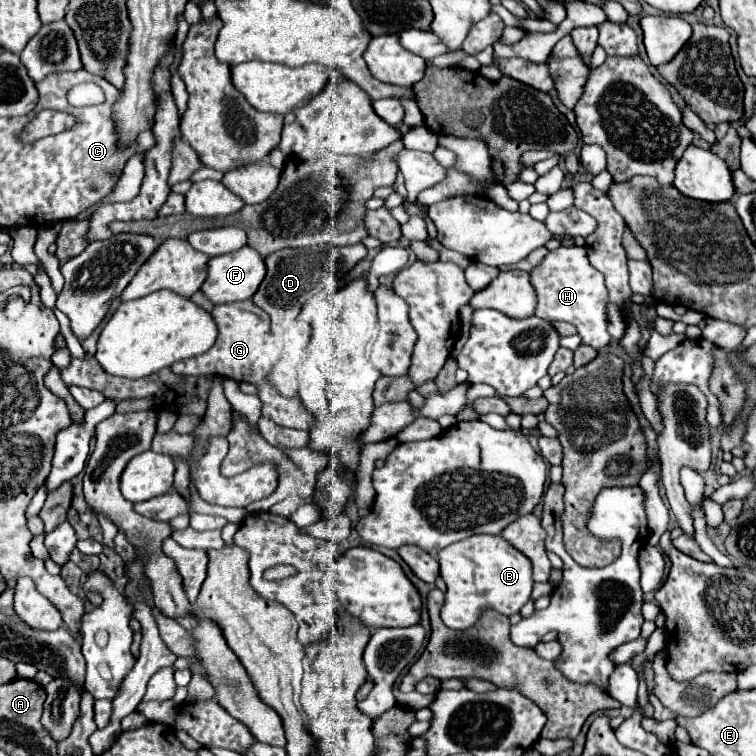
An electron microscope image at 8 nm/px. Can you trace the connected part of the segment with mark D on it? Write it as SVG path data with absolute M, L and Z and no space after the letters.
M349 245L341 249L281 249L271 255L267 255L265 265L267 265L267 277L259 285L253 303L259 305L267 315L271 317L271 331L281 333L281 329L293 321L303 303L319 291L319 283L323 275L333 275L337 281L345 277L349 269L353 269L355 263L359 263L365 257L367 249L363 245Z

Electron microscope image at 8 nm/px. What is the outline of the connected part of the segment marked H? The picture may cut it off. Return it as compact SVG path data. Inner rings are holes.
M565 247L551 251L533 271L531 281L537 291L537 311L535 315L547 321L567 321L573 323L583 337L585 345L591 345L597 351L603 351L611 343L607 331L607 287L603 275L591 267L587 261L587 251L583 247Z

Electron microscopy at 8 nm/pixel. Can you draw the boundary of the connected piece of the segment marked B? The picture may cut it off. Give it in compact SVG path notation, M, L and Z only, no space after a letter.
M471 535L439 551L441 577L447 585L441 619L449 629L465 631L477 623L485 609L495 609L507 617L519 613L531 599L533 565L531 561L507 543L501 535Z

